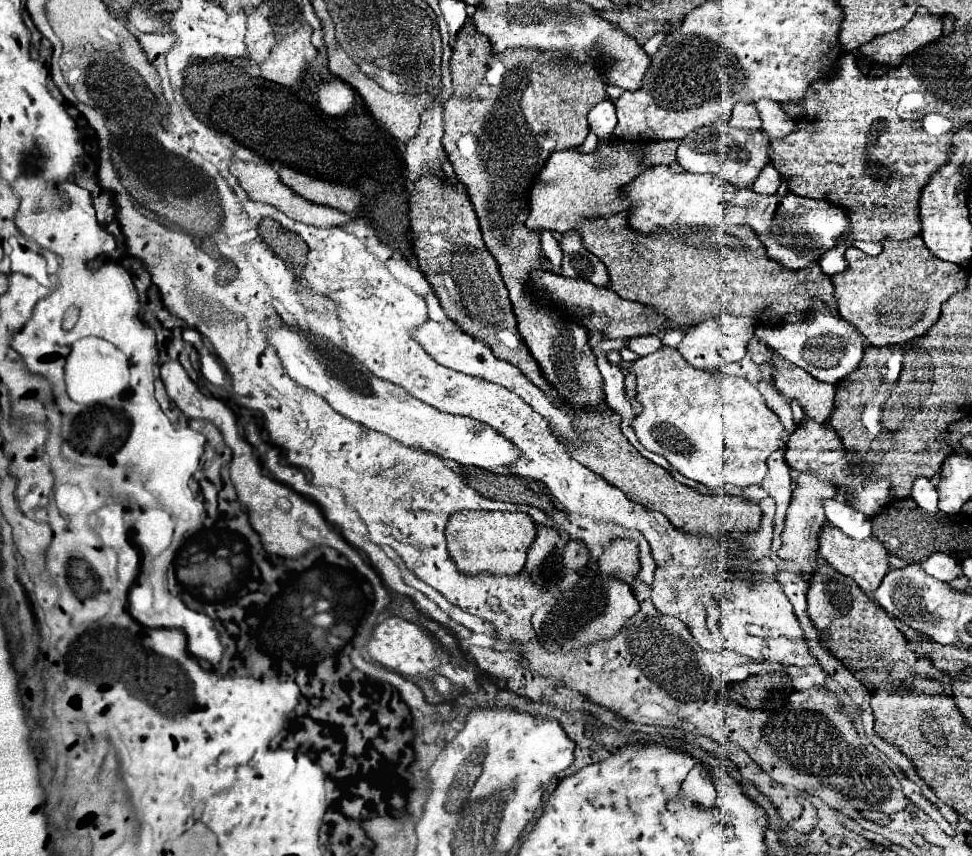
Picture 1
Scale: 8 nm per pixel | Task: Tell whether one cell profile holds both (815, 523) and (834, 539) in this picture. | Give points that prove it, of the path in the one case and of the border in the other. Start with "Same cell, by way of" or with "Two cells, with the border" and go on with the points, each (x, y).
Two cells, with the border (821, 561), (821, 558), (818, 556), (818, 550), (820, 547), (819, 535), (825, 530), (825, 527), (827, 527), (827, 525), (829, 524)

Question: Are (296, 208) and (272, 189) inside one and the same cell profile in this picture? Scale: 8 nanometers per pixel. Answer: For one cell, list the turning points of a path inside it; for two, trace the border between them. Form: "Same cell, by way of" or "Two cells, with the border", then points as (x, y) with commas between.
Same cell, by way of (287, 197)

